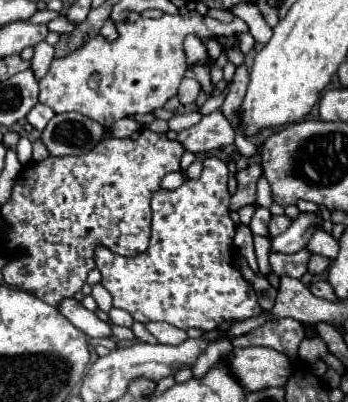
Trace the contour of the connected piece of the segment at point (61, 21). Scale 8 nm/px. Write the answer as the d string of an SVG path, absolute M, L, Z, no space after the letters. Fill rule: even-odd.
M56 17L46 27L48 27L48 31L56 31L56 33L70 33L74 29L74 25L66 17Z

